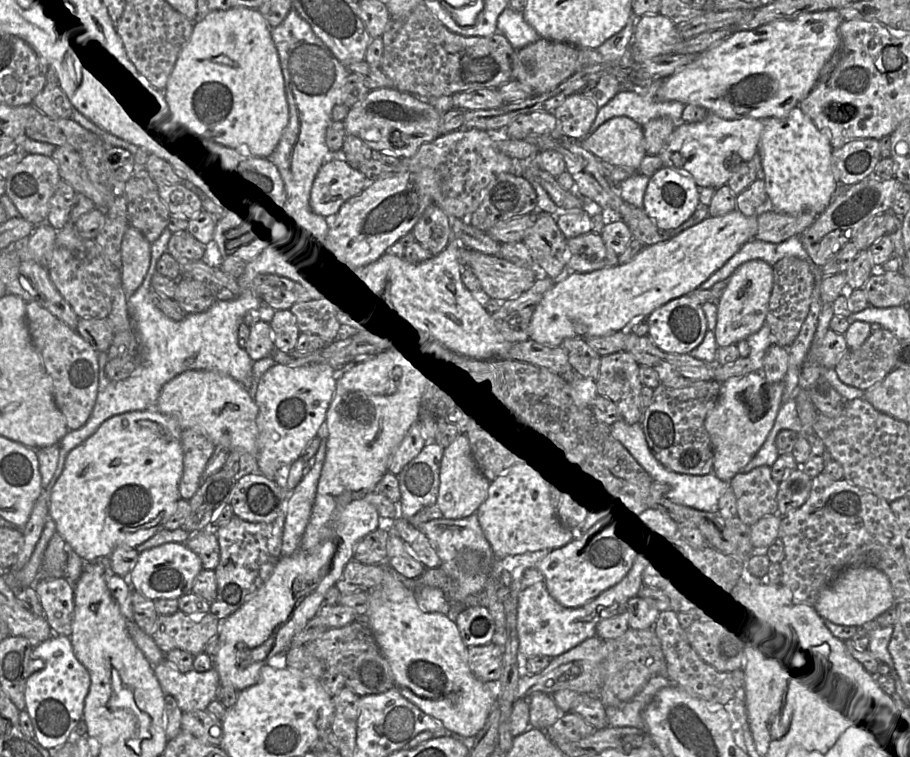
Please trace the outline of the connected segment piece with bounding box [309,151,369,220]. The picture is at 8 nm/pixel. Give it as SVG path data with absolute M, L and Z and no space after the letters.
M338 151L337 156L325 161L321 166L310 193L310 208L319 218L330 220L339 212L341 206L349 199L359 195L369 186L369 181L356 168L352 167L346 160L343 151Z

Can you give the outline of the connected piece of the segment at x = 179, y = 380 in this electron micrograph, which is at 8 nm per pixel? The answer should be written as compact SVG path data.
M187 370L174 377L161 390L157 410L171 416L183 429L194 429L206 435L212 443L241 452L240 472L258 473L257 415L259 408L248 389L233 378L208 370Z

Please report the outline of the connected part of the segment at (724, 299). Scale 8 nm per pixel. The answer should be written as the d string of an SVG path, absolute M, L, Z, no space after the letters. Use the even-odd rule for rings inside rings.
M750 260L740 265L727 280L724 293L717 301L717 324L714 329L718 347L736 344L756 333L766 323L773 287L773 267L763 260Z

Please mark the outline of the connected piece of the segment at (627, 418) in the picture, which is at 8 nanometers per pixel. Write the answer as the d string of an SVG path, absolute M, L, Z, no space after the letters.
M619 351L600 359L596 380L598 395L615 403L621 420L627 424L641 422L640 394L643 384L639 377L640 365L626 351Z

